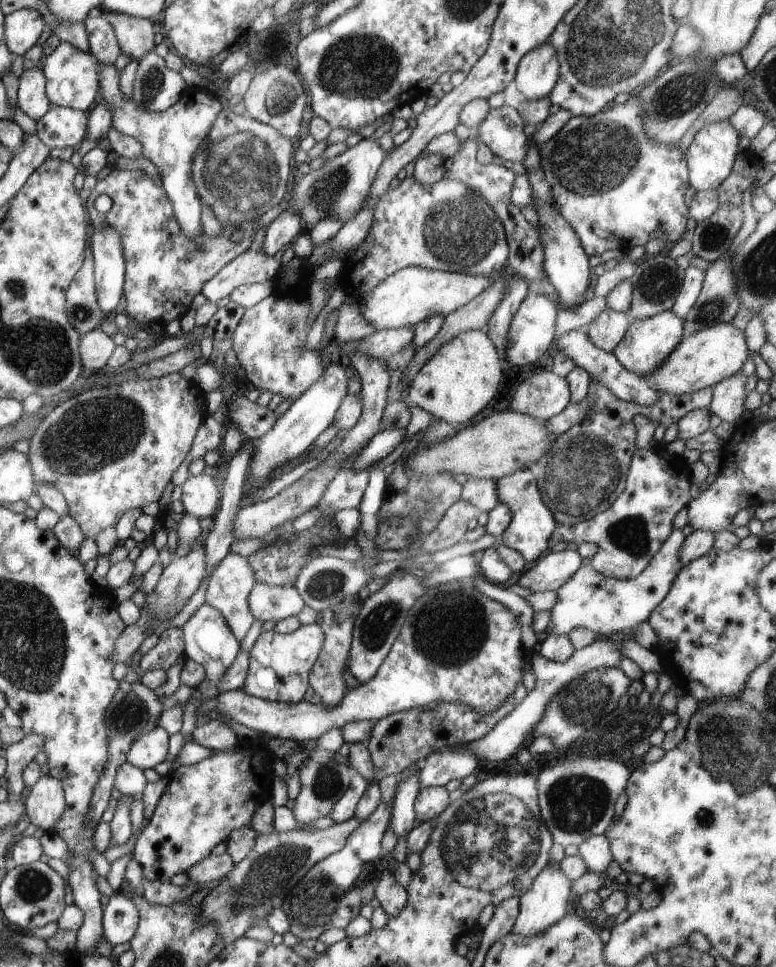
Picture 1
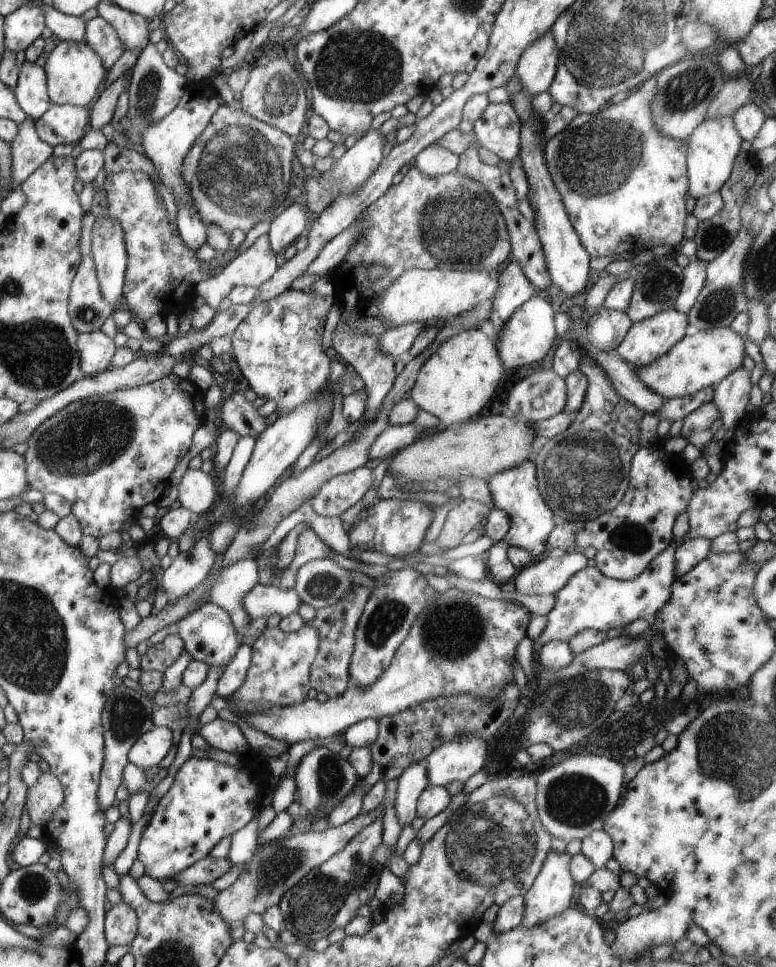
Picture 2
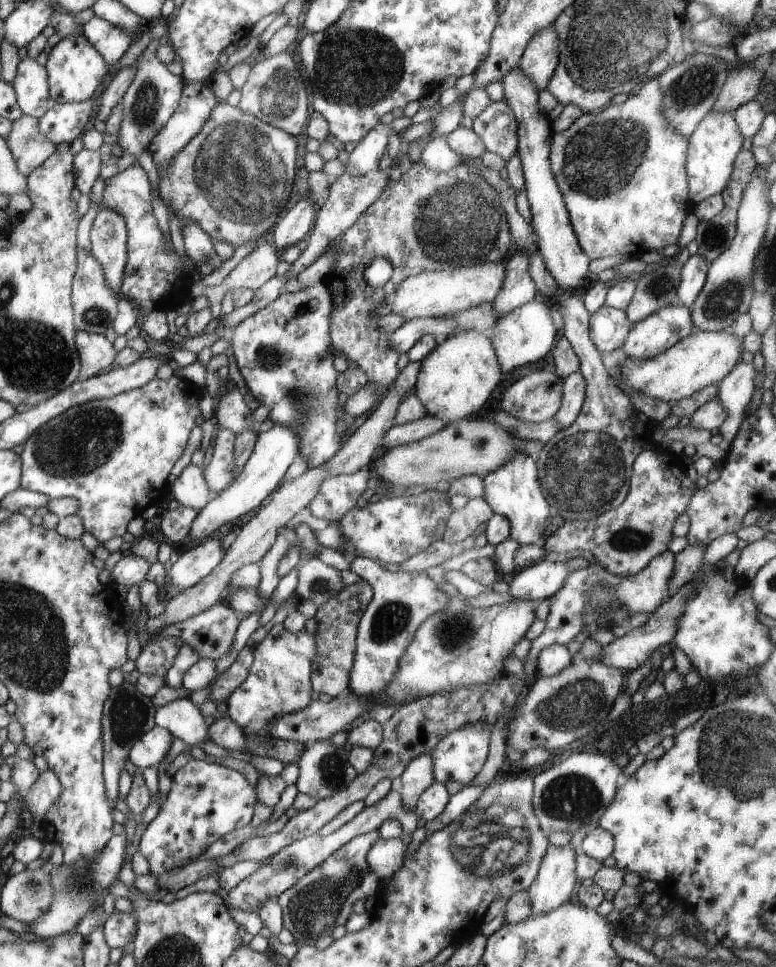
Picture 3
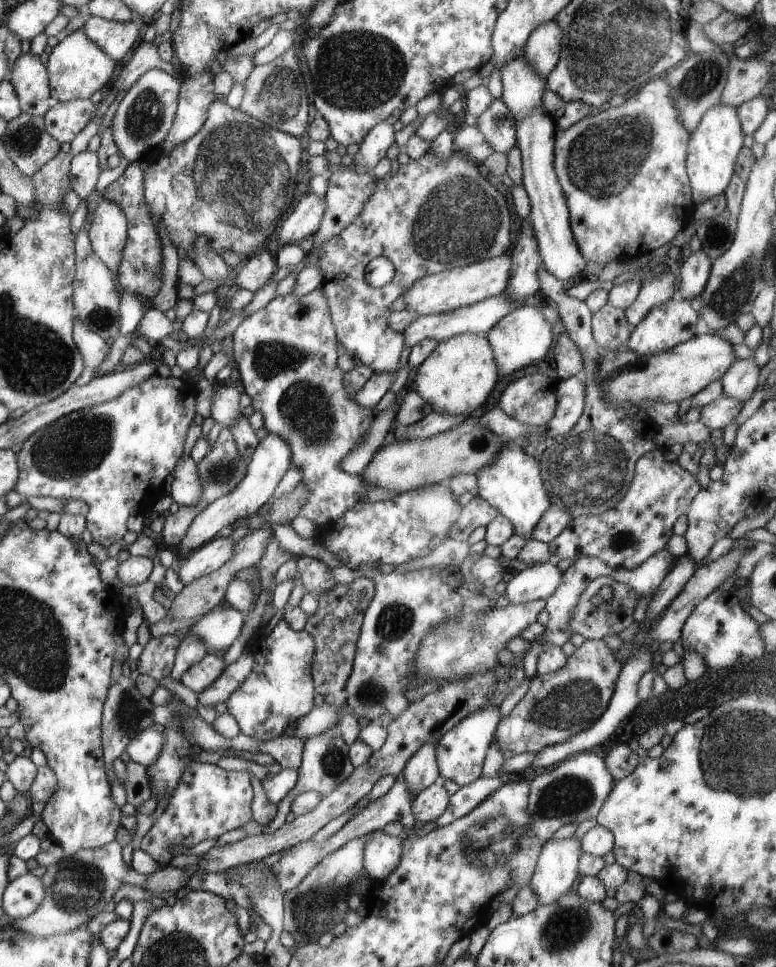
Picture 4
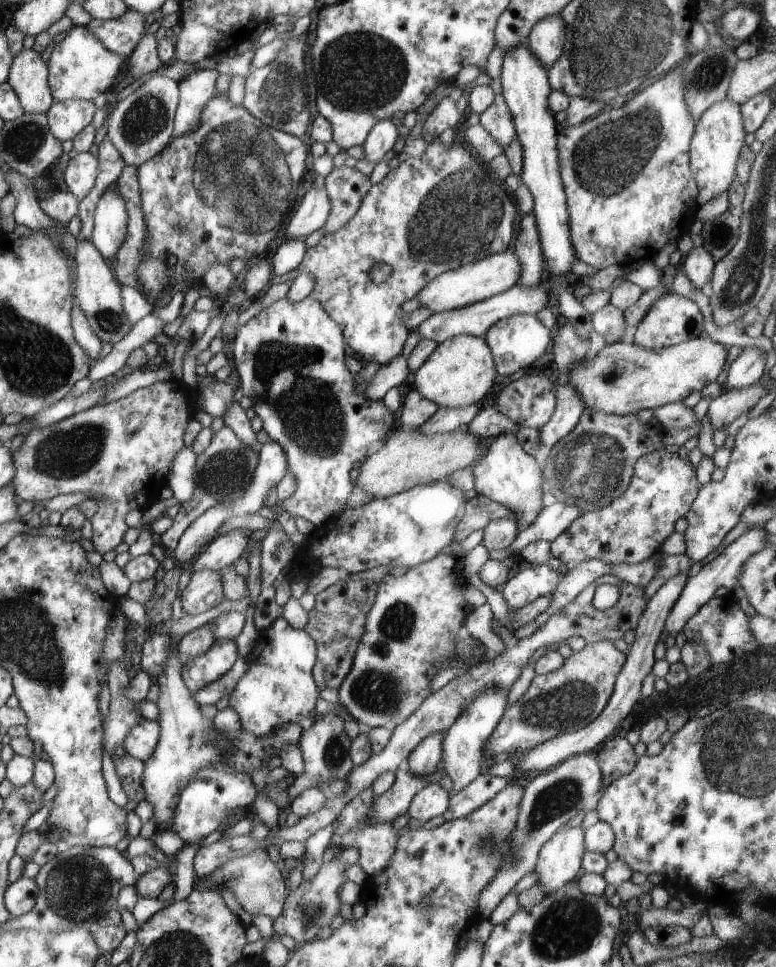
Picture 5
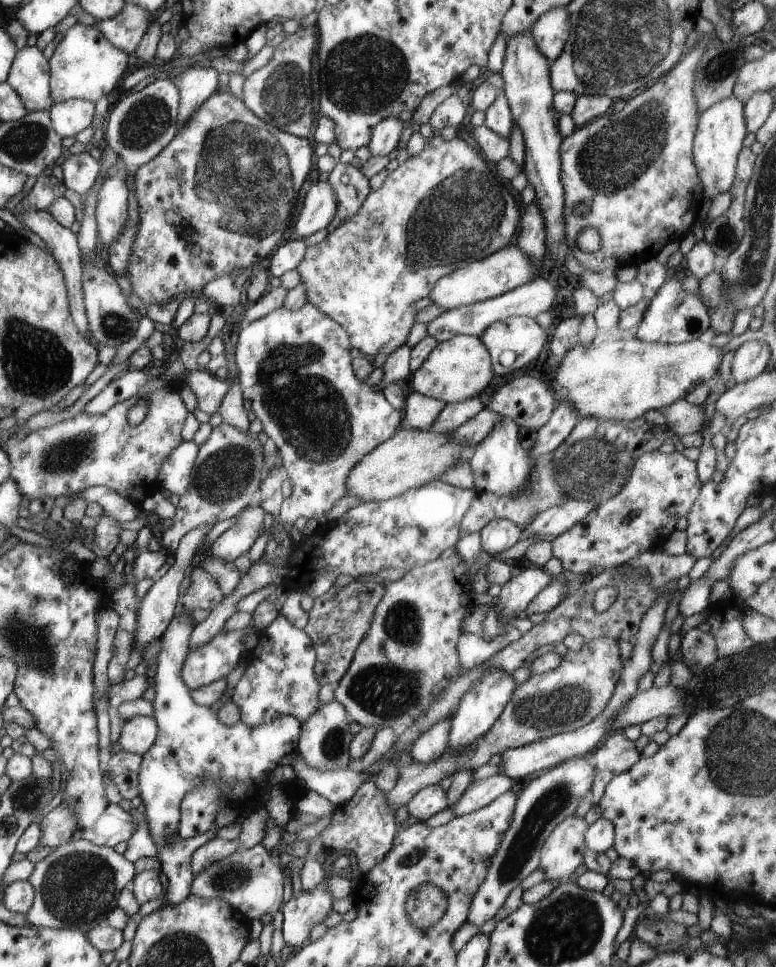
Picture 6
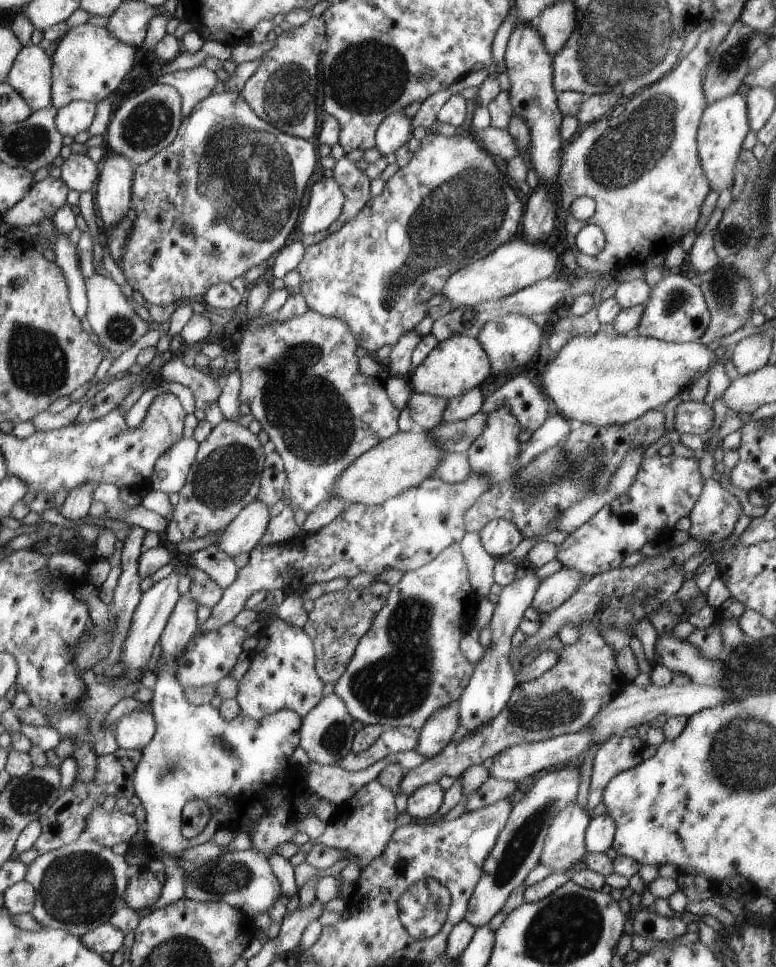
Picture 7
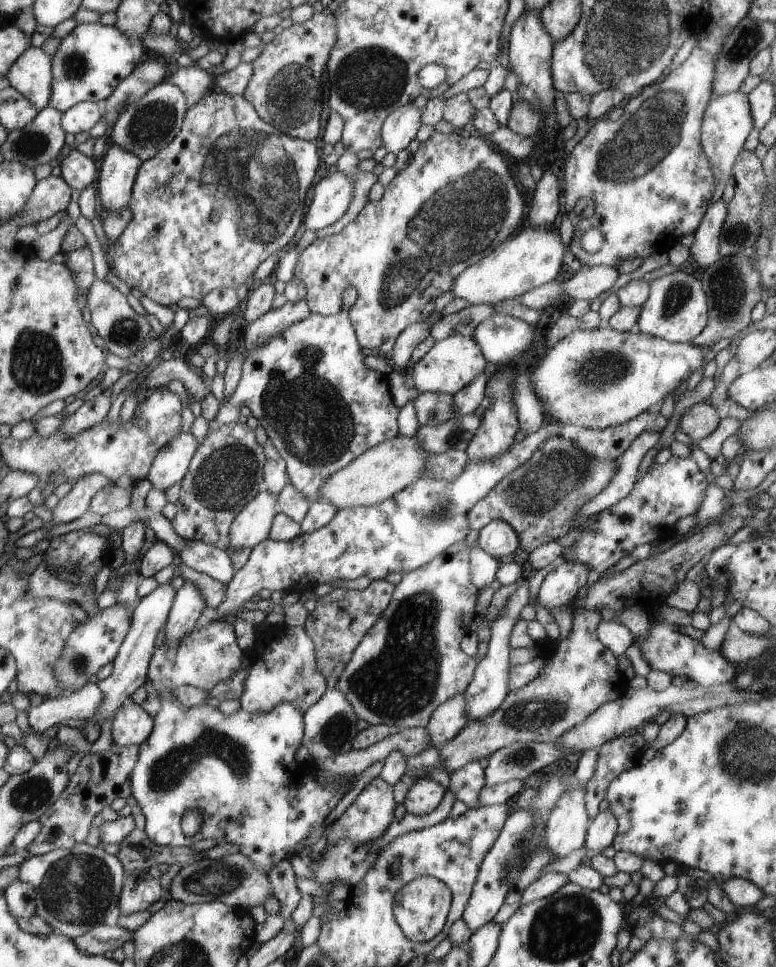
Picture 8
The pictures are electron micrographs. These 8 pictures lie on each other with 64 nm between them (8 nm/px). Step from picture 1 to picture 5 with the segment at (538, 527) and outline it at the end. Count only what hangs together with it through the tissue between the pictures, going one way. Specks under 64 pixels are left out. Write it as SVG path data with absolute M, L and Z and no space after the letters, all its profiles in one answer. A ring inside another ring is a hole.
M513 433L499 434L490 438L488 452L472 467L474 490L494 504L510 511L510 518L519 529L530 526L544 508L542 497L545 492L542 471L534 458L523 452Z

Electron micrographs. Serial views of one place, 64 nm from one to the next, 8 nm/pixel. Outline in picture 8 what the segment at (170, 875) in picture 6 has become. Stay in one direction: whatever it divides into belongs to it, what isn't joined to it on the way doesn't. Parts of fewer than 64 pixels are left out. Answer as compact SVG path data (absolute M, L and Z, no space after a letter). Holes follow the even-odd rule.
M185 580L181 588L176 590L175 598L169 608L165 626L163 626L163 632L165 632L163 641L171 646L179 642L183 636L187 636L193 630L195 620L205 607L201 592L193 586L191 580ZM163 688L156 690L157 698L159 698L159 710L153 719L153 728L149 732L147 738L139 744L139 752L131 770L130 784L131 796L135 798L136 804L140 807L140 811L144 816L144 834L146 842L155 845L173 847L190 847L191 844L205 840L205 838L216 839L217 844L234 844L238 846L238 853L247 856L251 860L251 864L259 870L263 870L268 874L269 870L279 862L279 860L290 859L289 856L299 855L307 844L307 835L313 829L314 825L323 824L323 820L329 814L329 811L347 794L343 792L343 788L335 788L335 786L321 786L323 782L317 782L317 774L315 770L305 770L302 764L294 758L295 752L301 746L303 740L303 712L299 712L291 702L279 702L277 706L273 706L267 712L249 714L243 709L233 712L233 714L223 714L217 707L210 706L208 703L186 707L177 702L177 698L173 696L172 688ZM185 810L199 810L199 814L203 816L203 822L199 831L193 836L183 836L181 832L181 818Z

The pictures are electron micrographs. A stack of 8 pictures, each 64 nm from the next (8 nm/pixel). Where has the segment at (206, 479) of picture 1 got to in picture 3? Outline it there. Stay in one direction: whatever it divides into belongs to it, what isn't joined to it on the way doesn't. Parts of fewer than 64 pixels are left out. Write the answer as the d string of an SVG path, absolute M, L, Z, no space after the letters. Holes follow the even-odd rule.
M185 466L180 476L167 488L168 493L182 508L193 512L202 510L211 500L202 470L200 466Z

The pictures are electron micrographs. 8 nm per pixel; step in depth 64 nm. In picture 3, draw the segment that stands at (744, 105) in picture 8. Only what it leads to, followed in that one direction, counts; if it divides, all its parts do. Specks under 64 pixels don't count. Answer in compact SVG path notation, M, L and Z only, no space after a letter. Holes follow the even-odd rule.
M710 110L688 137L686 151L686 180L691 204L699 203L709 196L720 194L731 175L734 159L742 148L743 138L738 132L732 112Z

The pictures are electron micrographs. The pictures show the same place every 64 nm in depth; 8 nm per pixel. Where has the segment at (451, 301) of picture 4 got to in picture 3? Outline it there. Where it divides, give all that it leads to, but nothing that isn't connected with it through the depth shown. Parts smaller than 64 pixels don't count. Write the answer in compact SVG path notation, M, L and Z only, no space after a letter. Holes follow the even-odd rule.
M506 261L473 263L469 267L445 271L419 272L399 282L391 297L385 301L391 305L391 313L405 321L417 318L449 317L465 310L492 302L498 294Z

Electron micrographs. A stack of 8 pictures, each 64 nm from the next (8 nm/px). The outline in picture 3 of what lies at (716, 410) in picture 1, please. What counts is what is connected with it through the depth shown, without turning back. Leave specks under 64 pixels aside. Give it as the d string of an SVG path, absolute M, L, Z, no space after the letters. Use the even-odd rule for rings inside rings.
M739 360L731 370L717 383L716 399L721 402L727 418L718 428L724 443L731 444L741 420L744 418L743 410L750 401L753 389L754 374L752 364Z

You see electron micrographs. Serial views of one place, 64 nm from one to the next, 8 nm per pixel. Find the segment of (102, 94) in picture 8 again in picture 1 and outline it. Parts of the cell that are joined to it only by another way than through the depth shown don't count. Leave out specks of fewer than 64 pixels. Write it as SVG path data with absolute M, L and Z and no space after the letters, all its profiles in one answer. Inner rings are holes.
M61 41L57 44L55 50L45 58L42 70L46 81L44 92L50 105L87 111L97 96L98 64L90 52L85 52L70 42Z

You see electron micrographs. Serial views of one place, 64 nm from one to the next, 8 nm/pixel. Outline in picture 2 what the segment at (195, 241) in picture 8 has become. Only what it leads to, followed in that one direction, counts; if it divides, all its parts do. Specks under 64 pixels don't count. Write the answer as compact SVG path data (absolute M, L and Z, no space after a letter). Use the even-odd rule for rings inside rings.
M221 102L219 109L211 116L210 122L195 143L192 143L183 160L183 179L188 185L203 224L212 223L219 227L223 234L230 236L235 234L235 230L251 230L269 214L279 216L305 193L304 181L307 176L297 158L297 154L303 151L302 144L296 142L295 137L289 137L282 131L249 117L241 110L233 110Z

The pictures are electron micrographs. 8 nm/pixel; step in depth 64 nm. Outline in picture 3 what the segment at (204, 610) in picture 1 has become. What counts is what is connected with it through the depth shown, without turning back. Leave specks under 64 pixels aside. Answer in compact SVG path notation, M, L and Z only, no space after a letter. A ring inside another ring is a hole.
M218 602L175 624L177 636L197 652L199 659L217 662L231 650L241 615Z

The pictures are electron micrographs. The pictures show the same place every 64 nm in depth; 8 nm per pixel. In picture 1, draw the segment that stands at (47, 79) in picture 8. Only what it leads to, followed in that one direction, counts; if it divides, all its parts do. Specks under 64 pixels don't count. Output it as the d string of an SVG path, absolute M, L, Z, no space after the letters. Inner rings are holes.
M36 67L23 69L18 78L16 108L29 116L29 119L37 121L51 106L45 96L45 82L42 72Z

